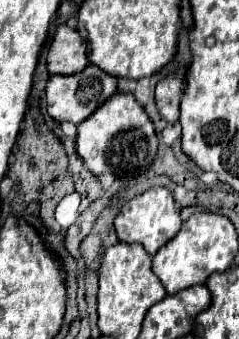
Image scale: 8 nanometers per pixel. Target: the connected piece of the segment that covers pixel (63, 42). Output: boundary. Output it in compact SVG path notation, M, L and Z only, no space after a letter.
M59 25L49 47L47 71L51 75L75 75L89 65L85 53L85 41L75 29Z

